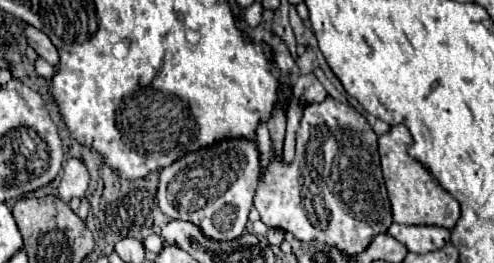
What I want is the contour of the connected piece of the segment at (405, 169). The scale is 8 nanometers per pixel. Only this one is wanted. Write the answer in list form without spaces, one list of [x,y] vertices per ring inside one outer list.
[[[403,124],[391,126],[387,134],[379,136],[381,170],[391,200],[393,220],[399,224],[435,224],[435,226],[453,228],[459,220],[457,200],[439,186],[433,174],[419,160],[407,154],[409,144],[411,144],[411,134]]]

